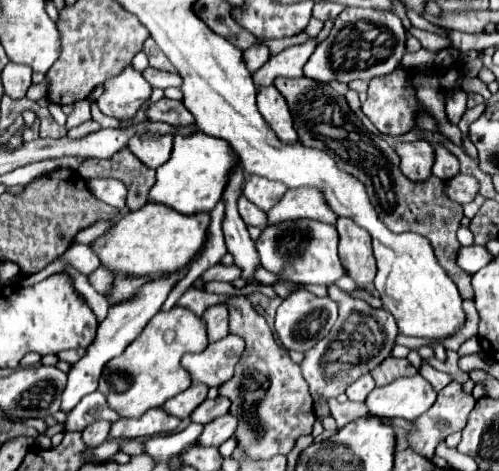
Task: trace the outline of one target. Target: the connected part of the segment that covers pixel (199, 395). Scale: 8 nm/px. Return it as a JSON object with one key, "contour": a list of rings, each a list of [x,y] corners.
{"contour":[[[194,382],[194,384],[192,384],[190,388],[186,388],[182,394],[170,398],[162,408],[164,408],[168,414],[184,420],[184,418],[188,418],[188,416],[194,412],[196,406],[200,406],[200,404],[206,400],[206,394],[208,394],[208,386],[204,386],[204,384],[200,384],[200,382],[198,382],[198,384]]]}

